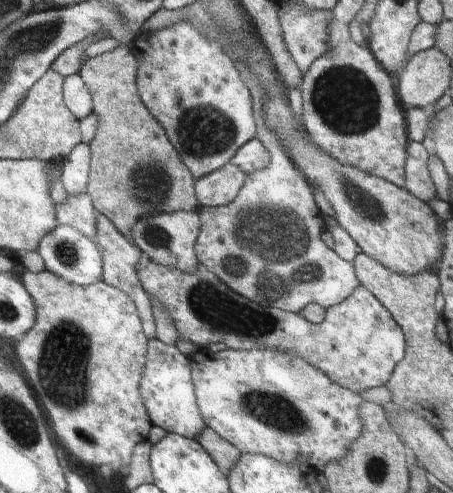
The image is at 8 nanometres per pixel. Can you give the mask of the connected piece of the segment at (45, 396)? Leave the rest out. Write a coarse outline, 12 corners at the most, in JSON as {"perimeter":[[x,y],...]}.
{"perimeter":[[18,277],[16,354],[68,455],[112,473],[153,426],[148,340],[103,281]]}

